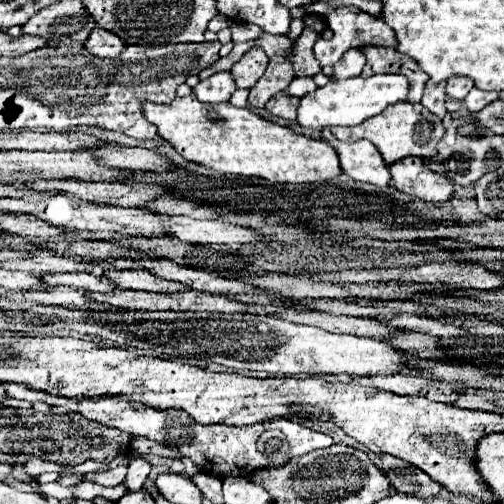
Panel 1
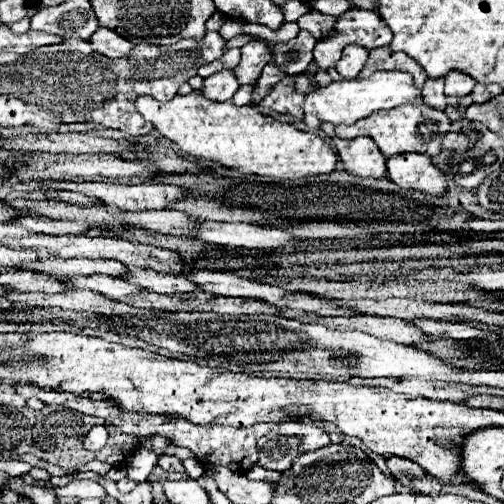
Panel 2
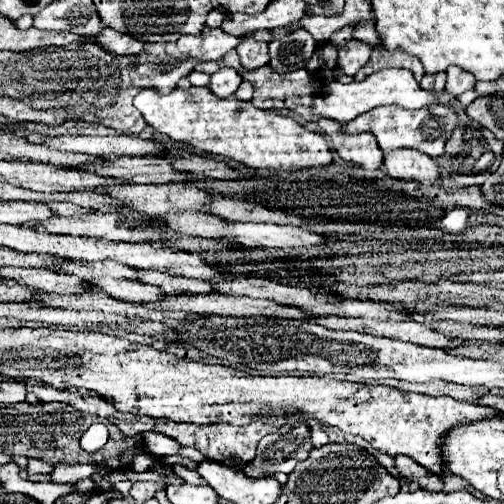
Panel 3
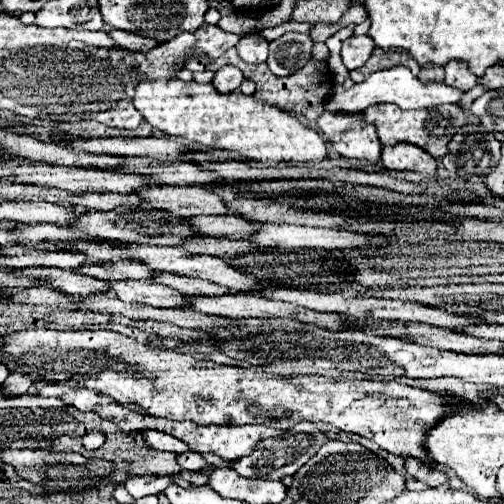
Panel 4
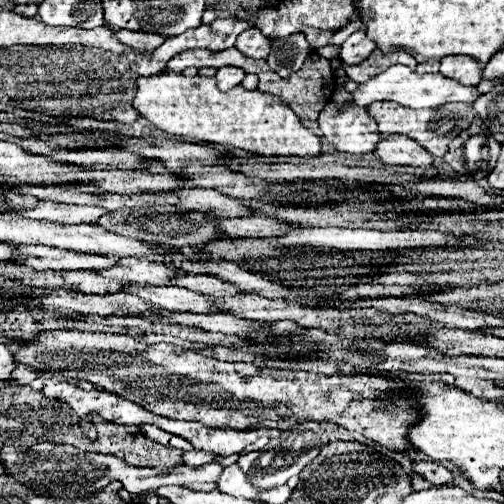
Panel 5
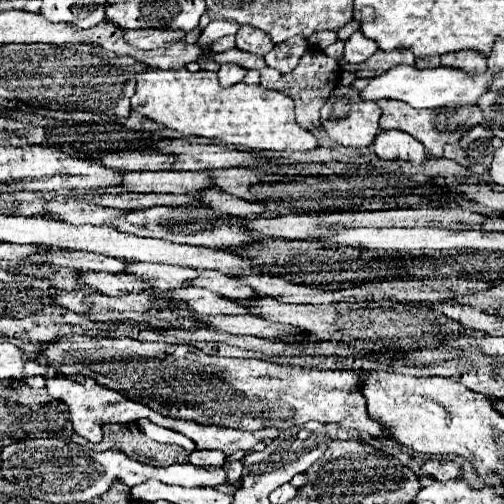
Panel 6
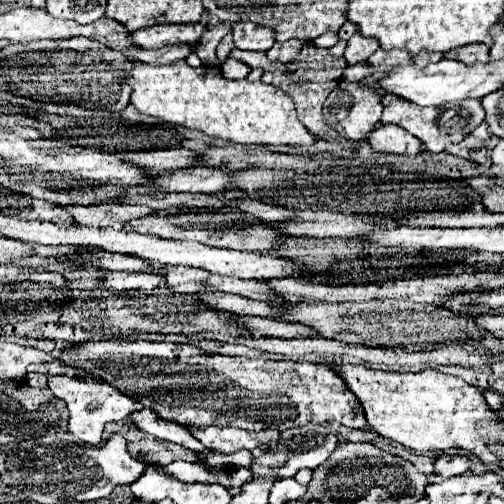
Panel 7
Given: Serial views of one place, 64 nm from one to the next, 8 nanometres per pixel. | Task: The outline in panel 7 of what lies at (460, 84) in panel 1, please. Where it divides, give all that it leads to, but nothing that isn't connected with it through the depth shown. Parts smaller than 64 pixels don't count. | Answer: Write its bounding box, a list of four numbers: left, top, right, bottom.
[444,44,490,64]

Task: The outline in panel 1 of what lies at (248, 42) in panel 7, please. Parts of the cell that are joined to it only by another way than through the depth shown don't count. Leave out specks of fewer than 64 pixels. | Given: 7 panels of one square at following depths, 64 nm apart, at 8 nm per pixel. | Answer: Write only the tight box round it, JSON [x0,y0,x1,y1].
[230,48,268,88]

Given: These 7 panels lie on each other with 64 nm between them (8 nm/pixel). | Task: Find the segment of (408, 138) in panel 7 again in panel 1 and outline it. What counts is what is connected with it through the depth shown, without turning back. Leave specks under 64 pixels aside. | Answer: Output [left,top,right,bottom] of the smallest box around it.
[388,156,452,202]

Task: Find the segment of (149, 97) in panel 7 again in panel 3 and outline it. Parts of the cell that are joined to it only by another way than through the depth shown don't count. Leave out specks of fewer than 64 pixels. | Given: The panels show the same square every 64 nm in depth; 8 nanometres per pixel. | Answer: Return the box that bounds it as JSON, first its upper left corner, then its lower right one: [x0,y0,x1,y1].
[134,86,332,172]

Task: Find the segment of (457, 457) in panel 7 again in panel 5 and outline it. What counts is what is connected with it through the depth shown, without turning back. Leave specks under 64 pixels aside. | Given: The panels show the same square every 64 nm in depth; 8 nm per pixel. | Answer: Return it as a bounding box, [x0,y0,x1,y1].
[414,460,452,486]

